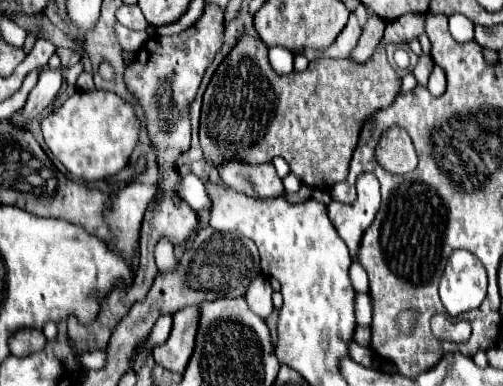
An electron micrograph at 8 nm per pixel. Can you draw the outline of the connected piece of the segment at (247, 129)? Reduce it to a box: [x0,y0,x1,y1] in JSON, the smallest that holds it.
[199,34,401,190]

